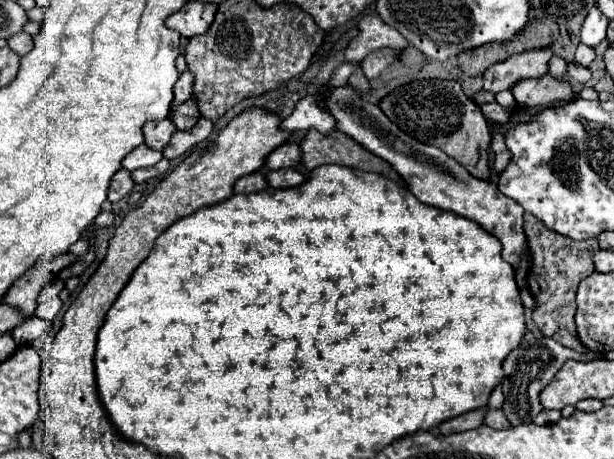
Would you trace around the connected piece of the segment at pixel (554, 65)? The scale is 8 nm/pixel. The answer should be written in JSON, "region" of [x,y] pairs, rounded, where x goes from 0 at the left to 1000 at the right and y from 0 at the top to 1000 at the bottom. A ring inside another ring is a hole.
{"region":[[[901,122],[894,135],[894,161],[904,170],[917,170],[920,153],[923,153],[923,131],[914,122]]]}

